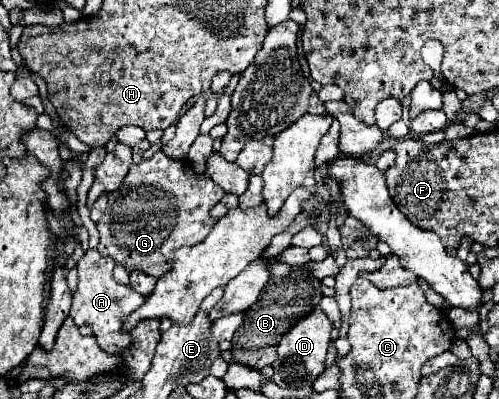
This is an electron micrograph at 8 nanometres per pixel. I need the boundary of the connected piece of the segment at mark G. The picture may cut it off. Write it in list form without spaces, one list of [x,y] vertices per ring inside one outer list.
[[[162,151],[154,157],[134,163],[120,187],[108,195],[108,209],[100,217],[98,231],[100,255],[112,257],[128,271],[142,271],[160,277],[170,269],[170,251],[202,243],[218,221],[212,219],[212,207],[222,199],[224,189],[202,173],[196,175],[188,161],[168,159]]]

